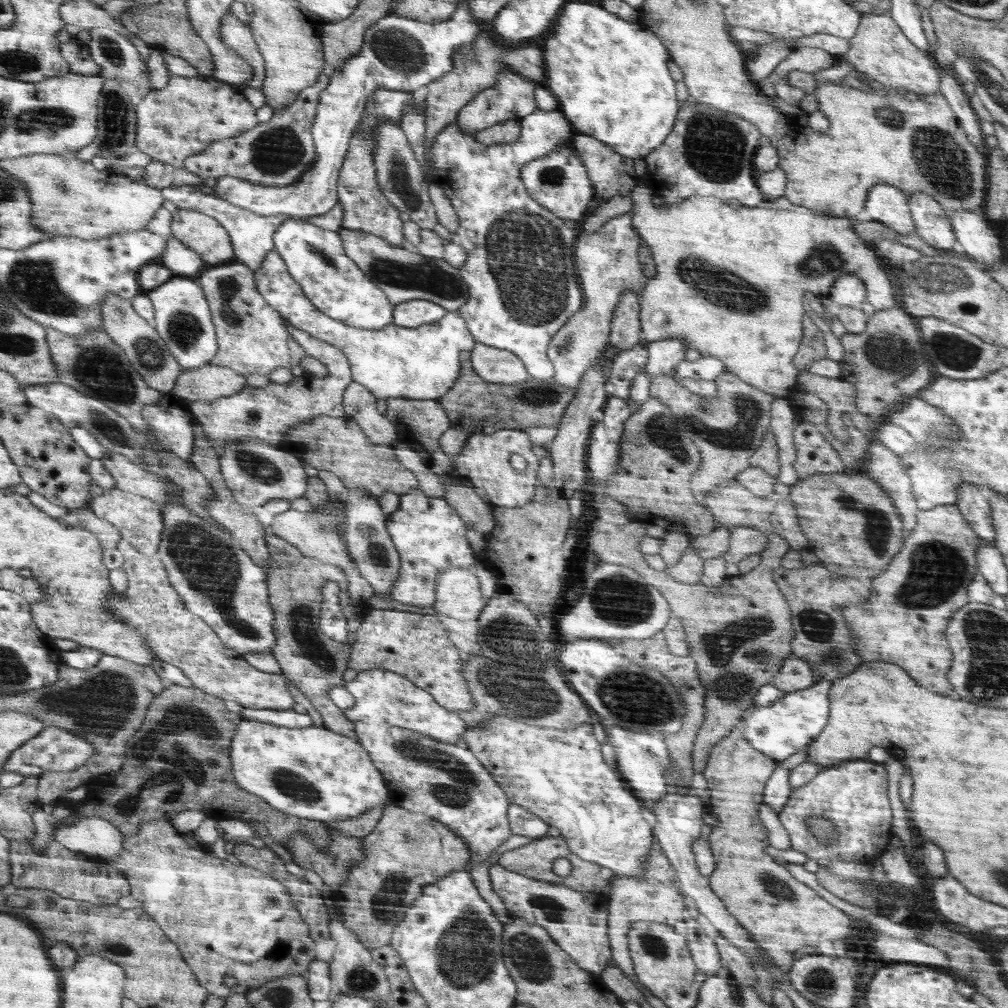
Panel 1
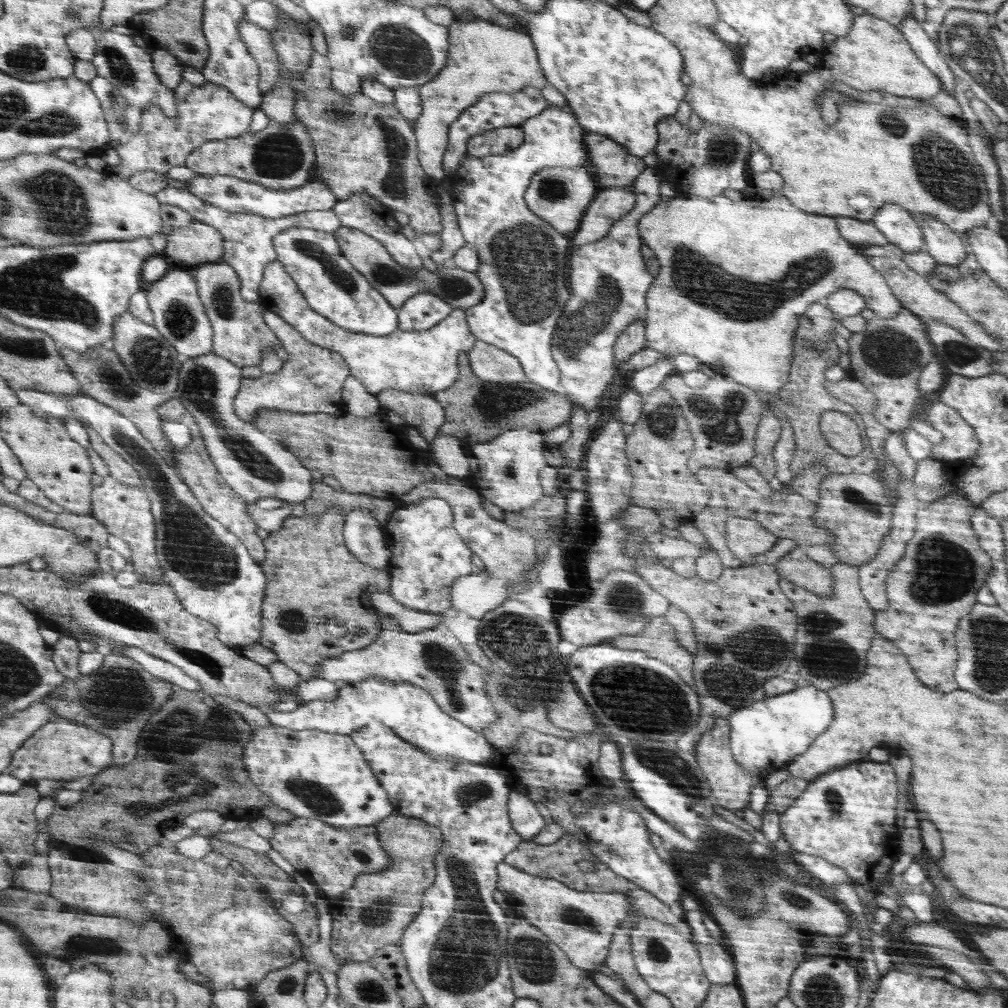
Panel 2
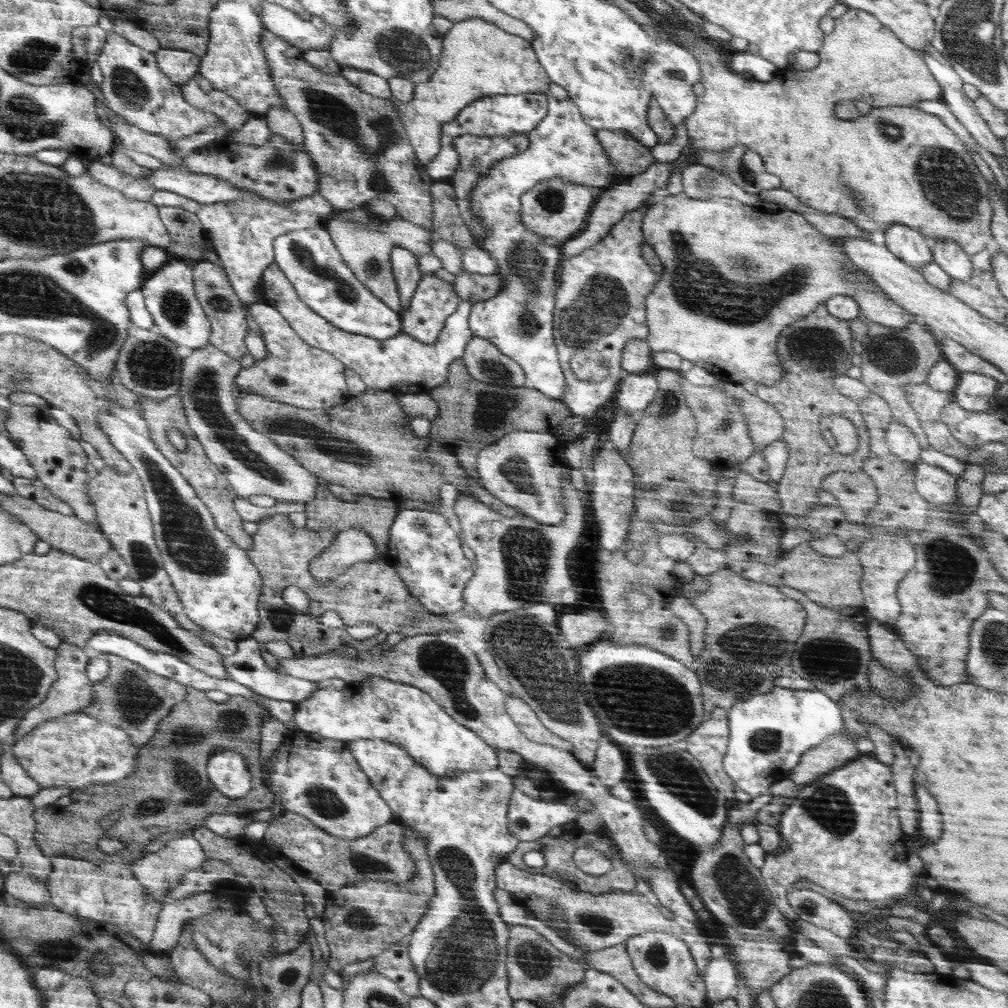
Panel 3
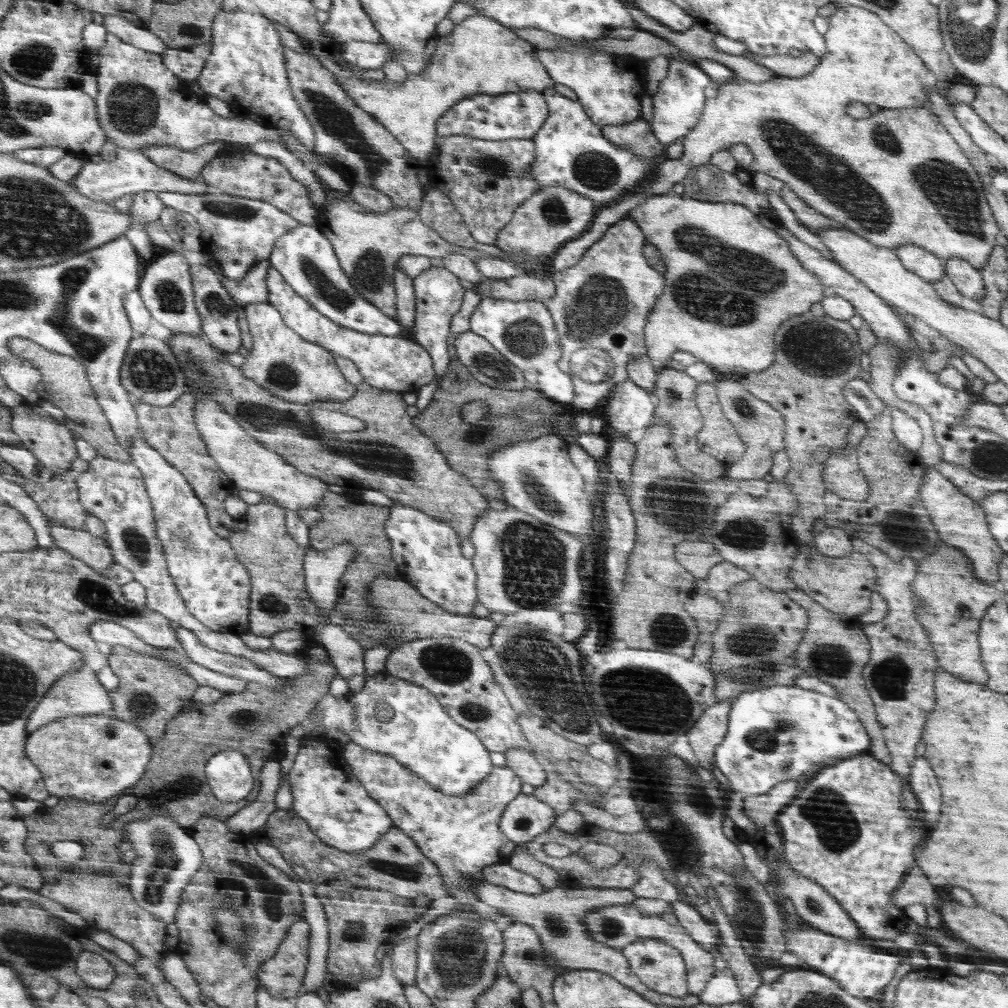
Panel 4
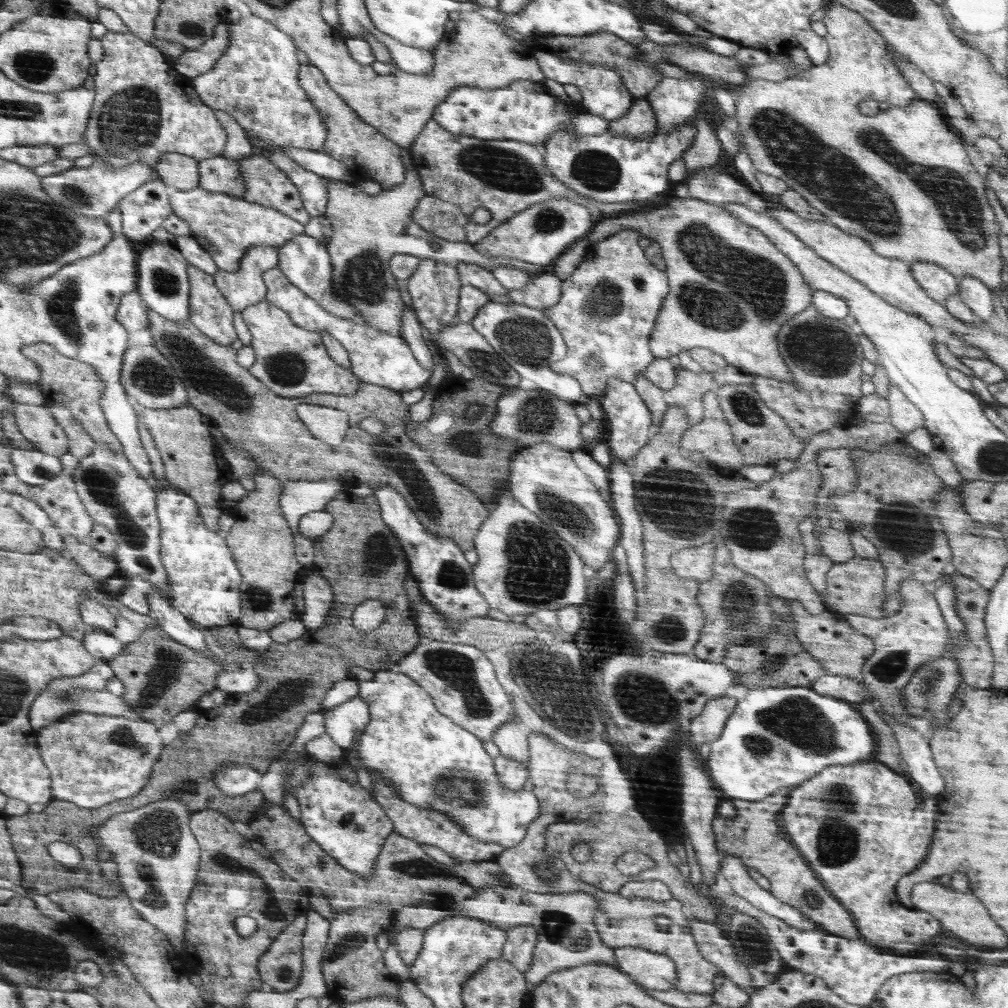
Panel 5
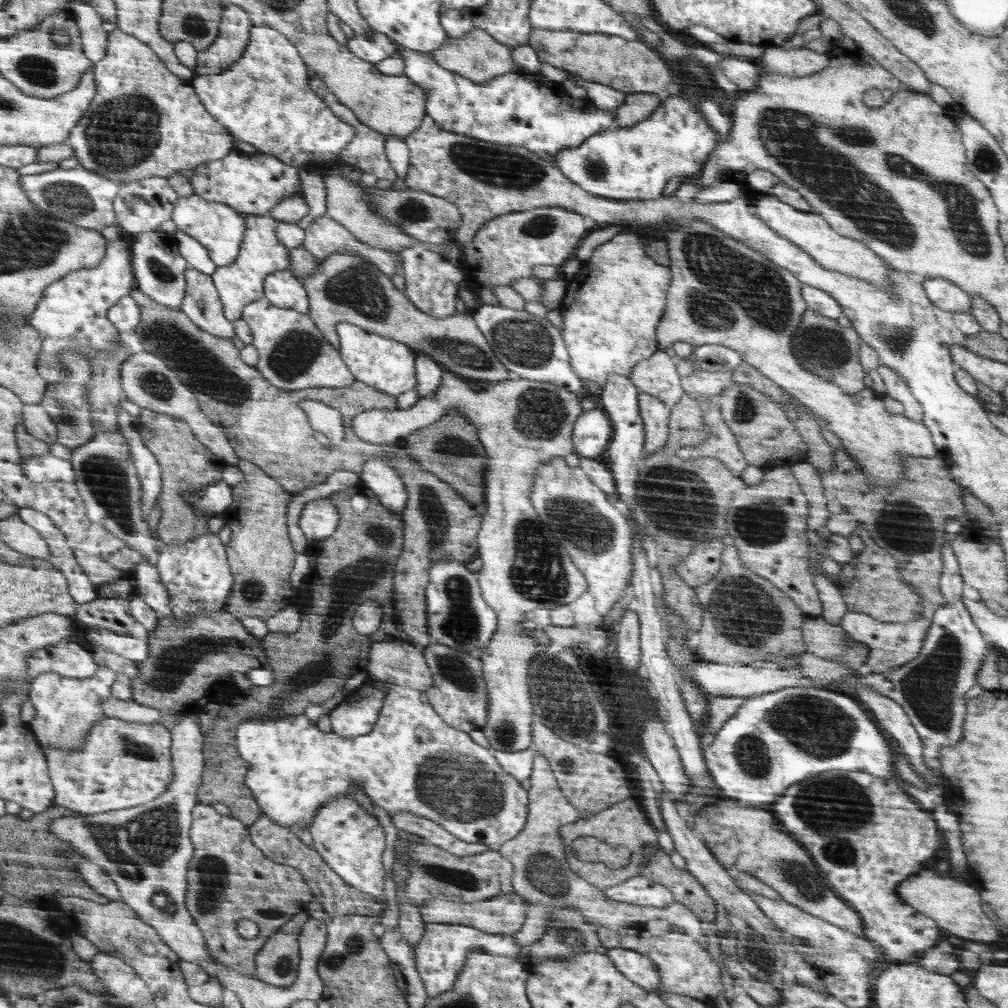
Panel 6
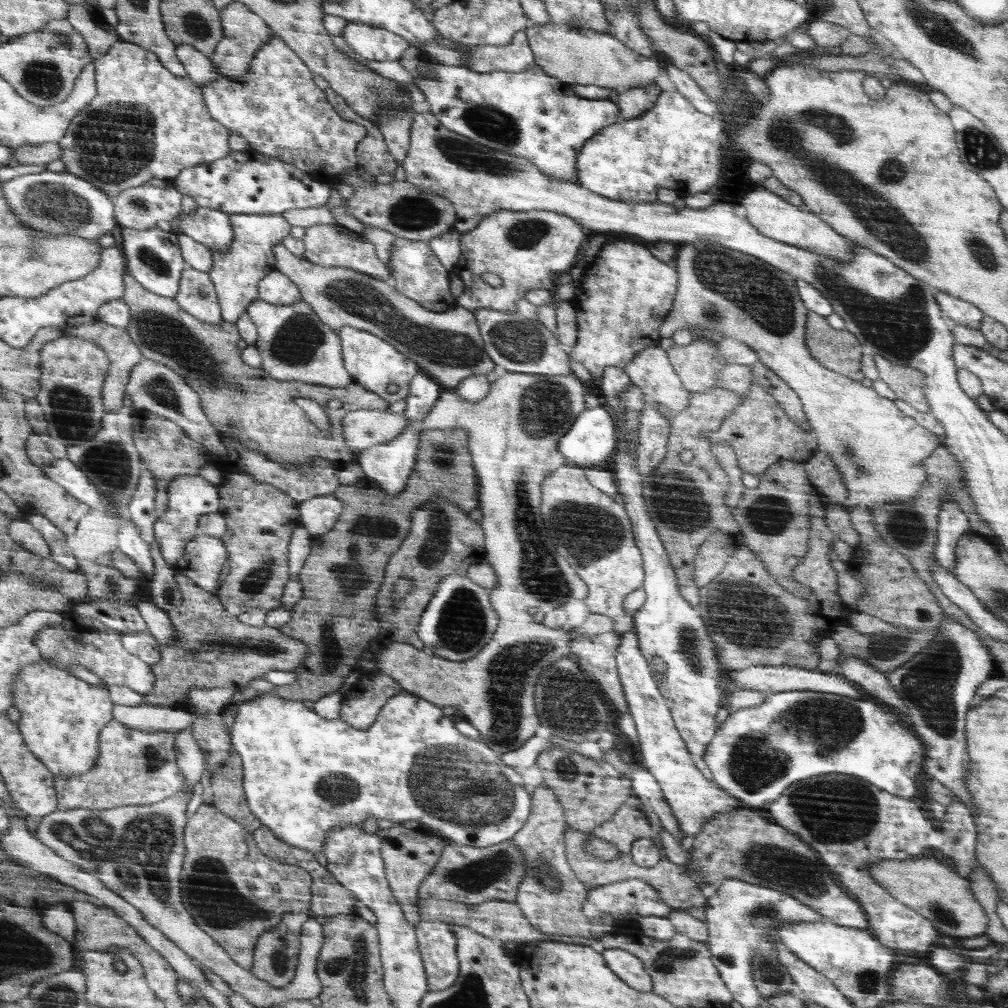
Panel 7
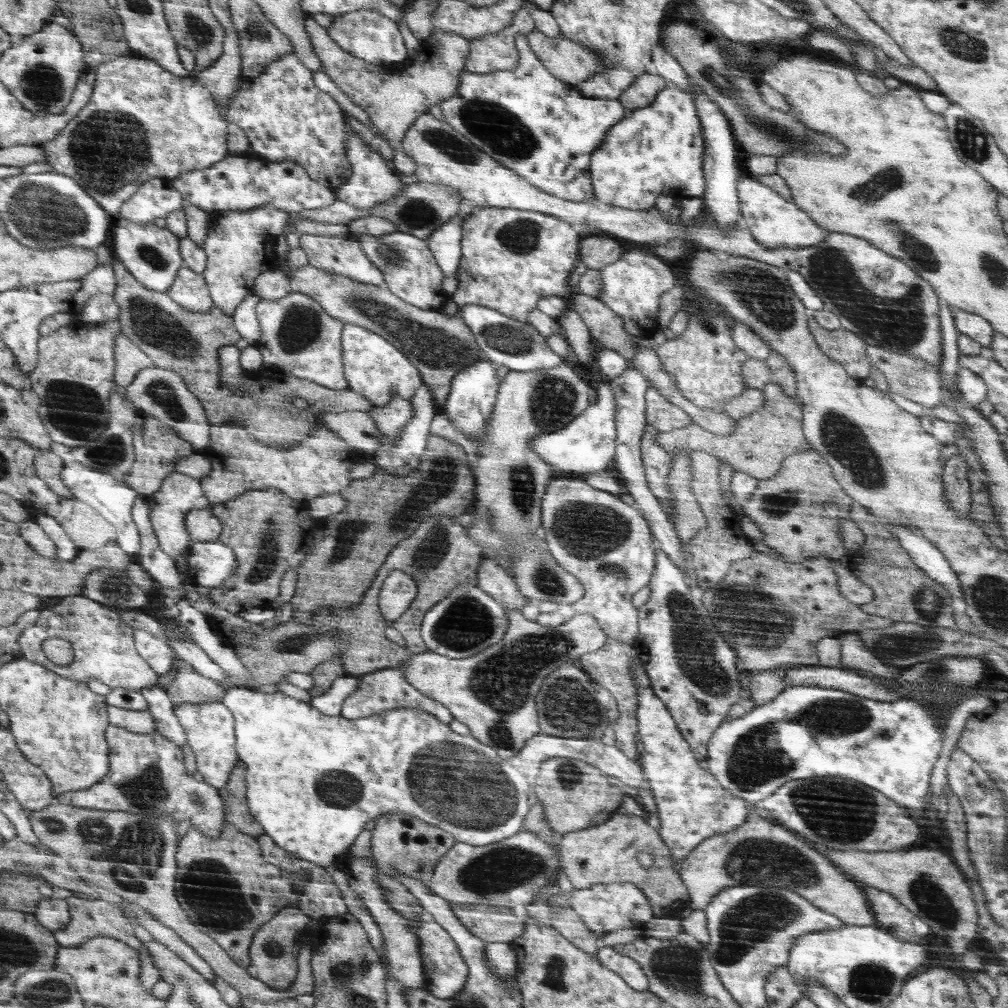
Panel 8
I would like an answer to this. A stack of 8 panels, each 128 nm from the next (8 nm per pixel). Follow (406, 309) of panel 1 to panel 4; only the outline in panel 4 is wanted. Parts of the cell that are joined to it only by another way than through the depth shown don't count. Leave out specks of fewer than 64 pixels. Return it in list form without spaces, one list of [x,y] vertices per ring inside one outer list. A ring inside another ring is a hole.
[[[442,265],[433,266],[421,272],[414,280],[415,292],[415,321],[411,330],[414,340],[423,345],[429,353],[431,353],[434,361],[434,369],[436,372],[436,380],[428,383],[422,390],[418,392],[417,400],[414,408],[422,414],[426,410],[434,391],[437,390],[438,383],[447,375],[451,359],[449,357],[446,338],[450,335],[451,322],[453,316],[460,310],[465,288],[458,281],[458,277]]]

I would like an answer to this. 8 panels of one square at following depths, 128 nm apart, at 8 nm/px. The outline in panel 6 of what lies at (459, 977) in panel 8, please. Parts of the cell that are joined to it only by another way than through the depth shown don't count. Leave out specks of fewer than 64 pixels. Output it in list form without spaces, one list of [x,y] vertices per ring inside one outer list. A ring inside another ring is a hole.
[[[434,925],[425,926],[421,934],[422,938],[414,949],[414,954],[418,959],[419,973],[426,985],[429,997],[449,991],[454,986],[457,974],[463,969],[466,956],[472,950],[482,950],[487,954],[514,958],[522,958],[526,954],[520,946],[516,946],[512,935],[487,933],[480,929],[460,930],[460,926],[440,926],[442,930],[432,930],[430,929],[432,927]]]

